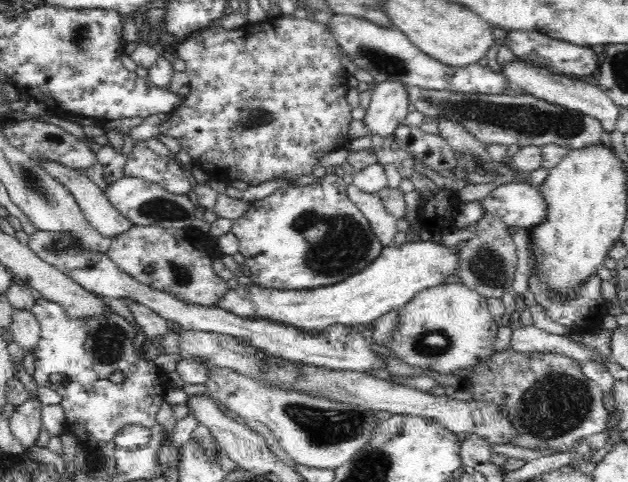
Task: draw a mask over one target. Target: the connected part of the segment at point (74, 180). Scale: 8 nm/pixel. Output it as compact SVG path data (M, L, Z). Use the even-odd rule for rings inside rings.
M42 158L40 165L62 185L72 192L85 218L94 226L100 236L110 240L123 235L133 223L126 219L83 170L72 169Z

